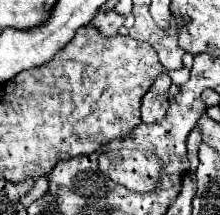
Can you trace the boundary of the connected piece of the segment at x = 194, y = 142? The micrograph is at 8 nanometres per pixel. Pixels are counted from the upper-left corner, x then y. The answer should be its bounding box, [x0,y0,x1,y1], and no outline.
[186,127,202,171]

